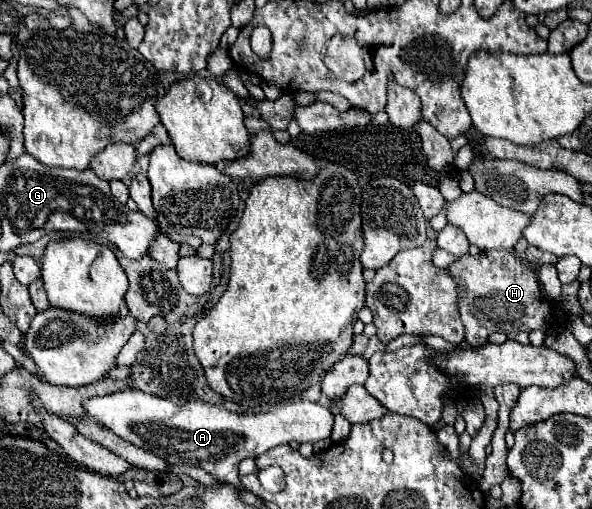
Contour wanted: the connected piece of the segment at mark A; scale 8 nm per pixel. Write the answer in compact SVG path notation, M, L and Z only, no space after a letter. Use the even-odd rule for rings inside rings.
M127 390L99 398L91 398L85 404L87 414L99 424L107 426L119 438L135 444L137 448L155 452L169 464L199 466L215 480L239 486L237 466L245 458L257 458L263 452L289 444L289 442L317 442L329 438L333 430L333 416L319 402L294 402L270 406L271 411L237 414L225 408L205 404L199 400L183 406L171 400L141 392Z

